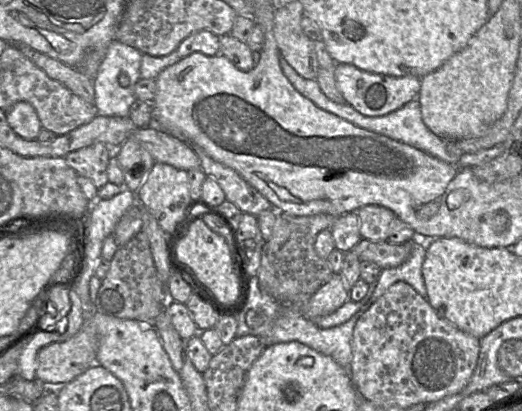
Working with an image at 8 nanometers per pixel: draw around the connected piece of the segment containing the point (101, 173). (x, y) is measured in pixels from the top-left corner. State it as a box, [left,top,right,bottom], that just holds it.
[64,143,115,189]

